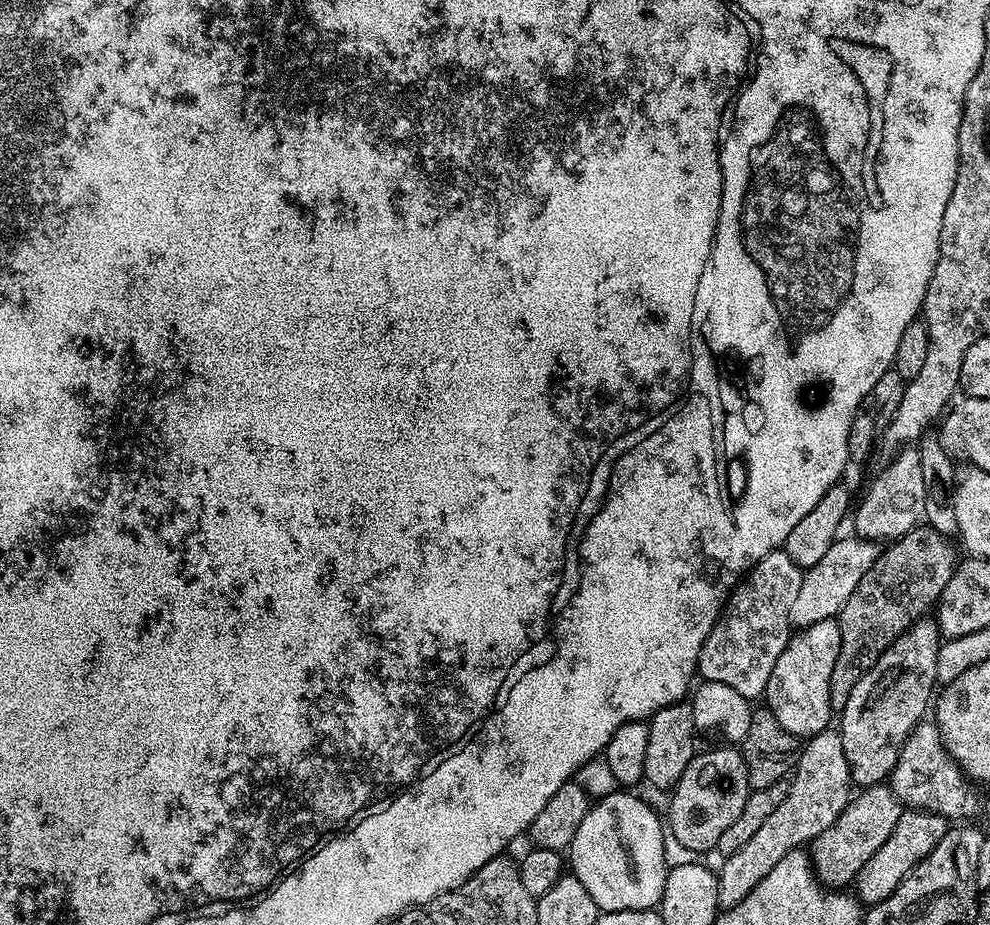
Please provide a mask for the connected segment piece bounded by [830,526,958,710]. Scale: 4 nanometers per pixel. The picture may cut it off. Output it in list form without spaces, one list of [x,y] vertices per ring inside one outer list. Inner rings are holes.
[[[917,526],[900,539],[891,541],[870,570],[862,574],[858,586],[854,586],[854,594],[850,594],[838,617],[842,646],[838,650],[838,662],[834,662],[834,670],[830,674],[830,702],[833,709],[843,710],[846,698],[850,698],[850,690],[858,686],[858,678],[870,671],[880,655],[911,624],[929,615],[930,609],[939,601],[942,590],[946,590],[946,582],[950,582],[956,572],[957,545],[953,544],[938,534],[938,530]]]

